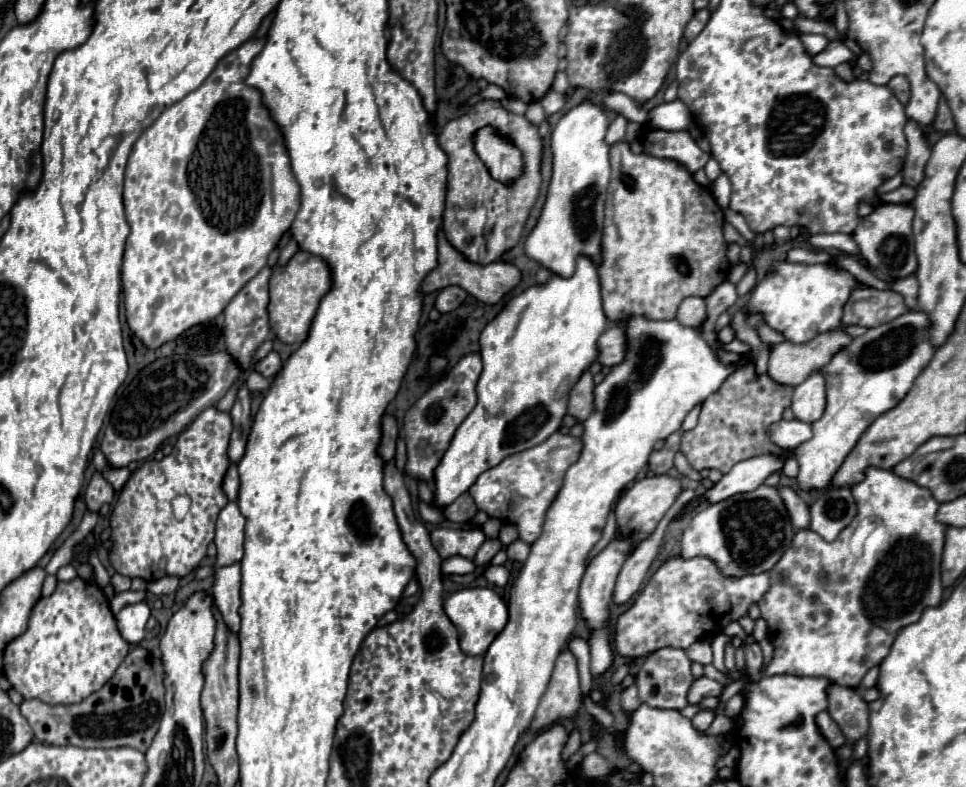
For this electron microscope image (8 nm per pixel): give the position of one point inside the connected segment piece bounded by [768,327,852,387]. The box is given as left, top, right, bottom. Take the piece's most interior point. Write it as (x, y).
(789, 364)

